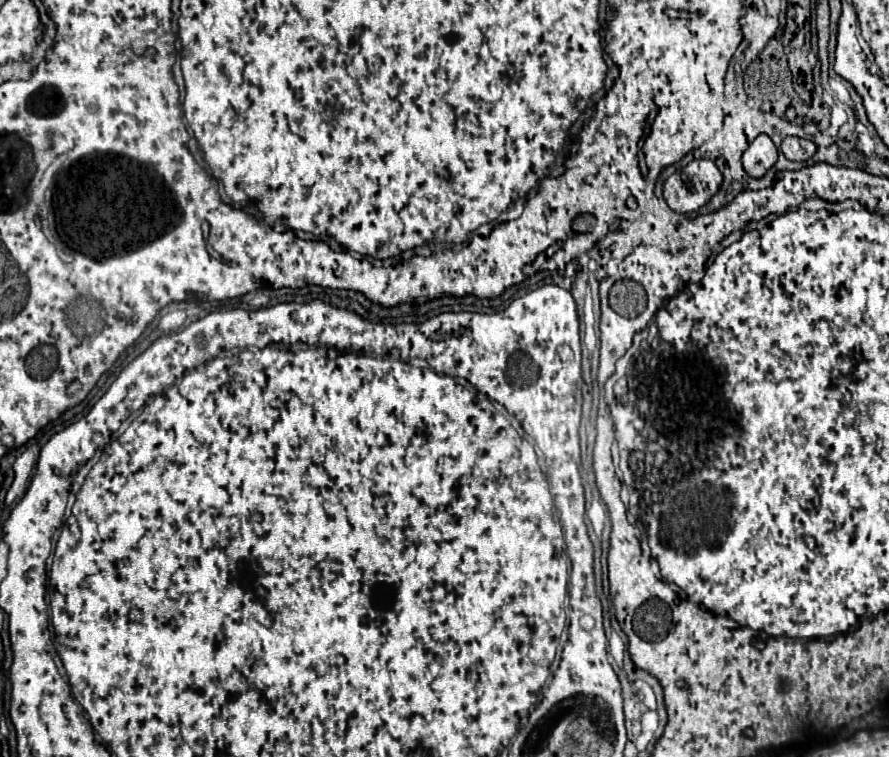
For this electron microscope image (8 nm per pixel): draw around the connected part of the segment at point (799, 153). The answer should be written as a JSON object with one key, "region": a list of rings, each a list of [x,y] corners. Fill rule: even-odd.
{"region":[[[786,136],[782,140],[782,152],[788,160],[796,160],[796,162],[806,162],[816,154],[816,146],[812,140],[806,138],[798,138],[798,136]]]}

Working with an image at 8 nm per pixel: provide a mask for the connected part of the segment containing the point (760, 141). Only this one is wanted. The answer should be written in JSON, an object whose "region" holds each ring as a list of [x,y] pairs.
{"region":[[[760,134],[744,152],[742,166],[748,172],[748,176],[762,178],[776,164],[776,158],[778,158],[778,150],[774,142],[766,134]]]}

